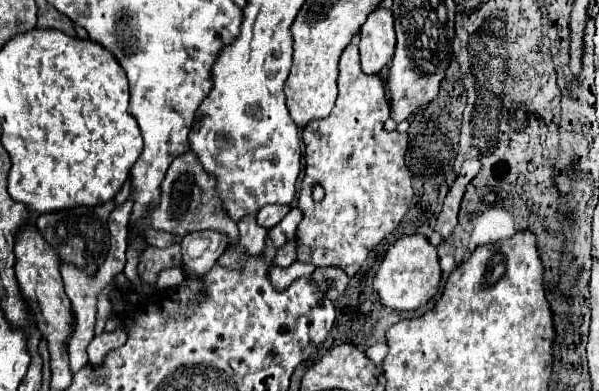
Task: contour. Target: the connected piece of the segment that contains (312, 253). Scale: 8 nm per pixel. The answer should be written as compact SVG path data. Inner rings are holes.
M354 39L340 59L338 99L332 113L308 123L302 131L306 169L298 197L298 207L304 213L298 225L298 261L340 267L352 277L372 247L400 225L414 191L404 163L408 137L384 131L388 117L386 85L378 75L362 73L358 39ZM314 185L322 185L326 191L320 203L312 199Z

